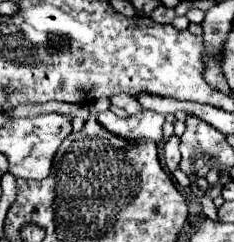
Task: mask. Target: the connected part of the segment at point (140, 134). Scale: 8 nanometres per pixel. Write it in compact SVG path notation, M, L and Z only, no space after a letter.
M142 109L136 115L130 117L116 117L112 111L102 111L98 115L100 125L104 125L108 131L116 133L116 135L124 135L128 139L152 139L152 141L160 141L162 139L162 125L164 125L164 115L150 111L150 109Z

